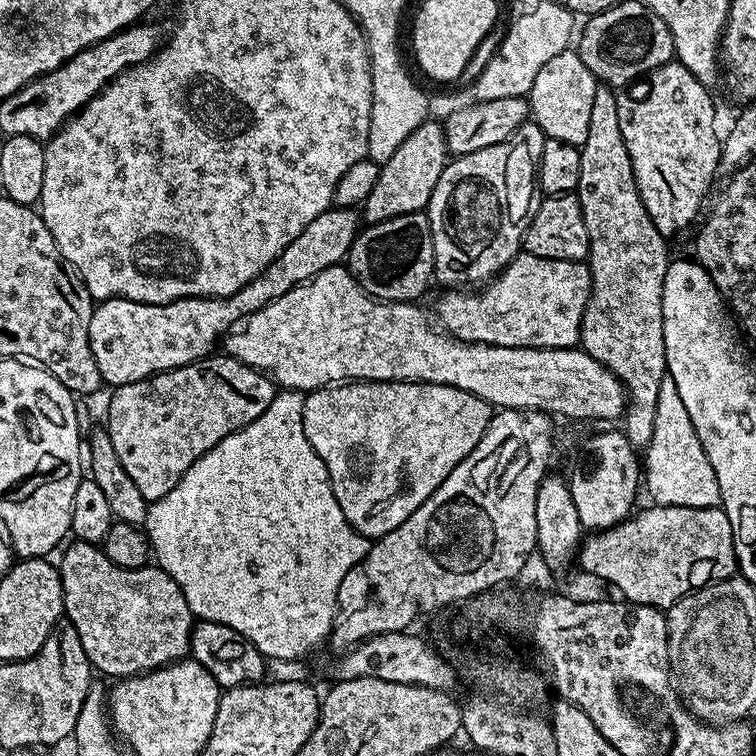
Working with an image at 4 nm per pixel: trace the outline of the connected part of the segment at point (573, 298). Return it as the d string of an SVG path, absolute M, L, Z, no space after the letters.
M521 250L482 290L445 293L436 304L436 316L439 327L455 340L503 348L575 348L592 293L592 275L587 263L538 258Z

